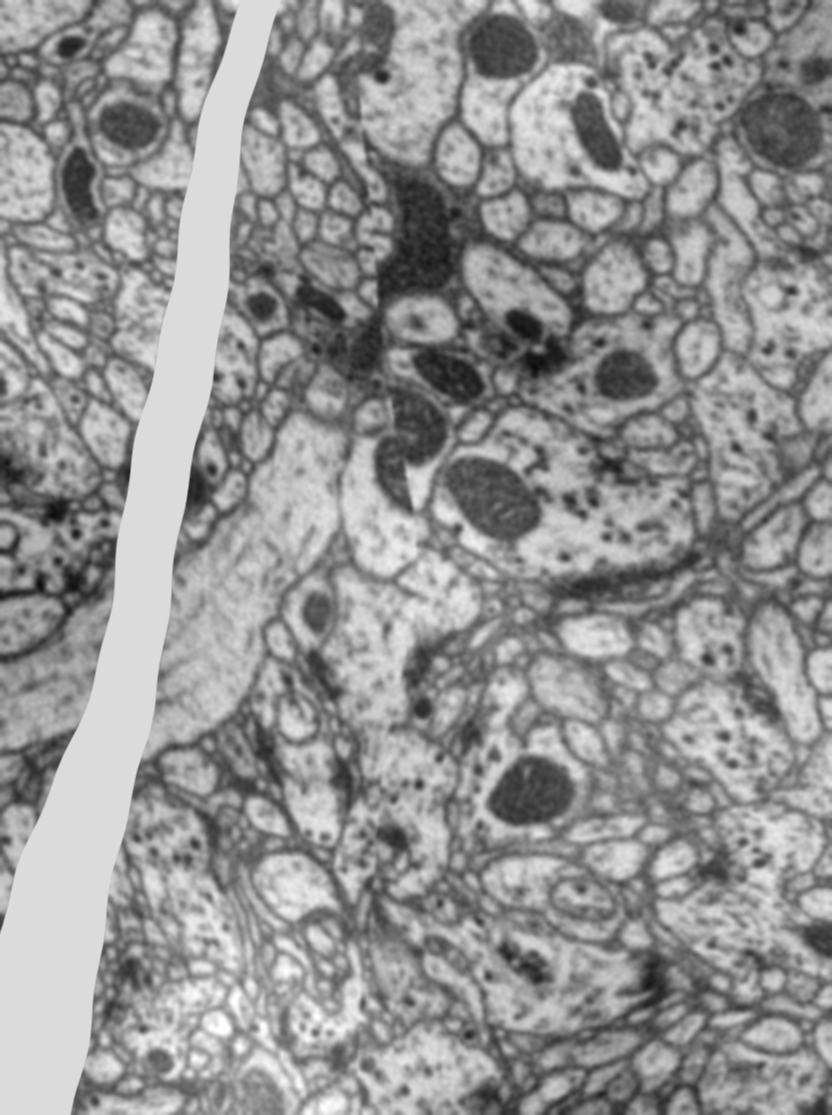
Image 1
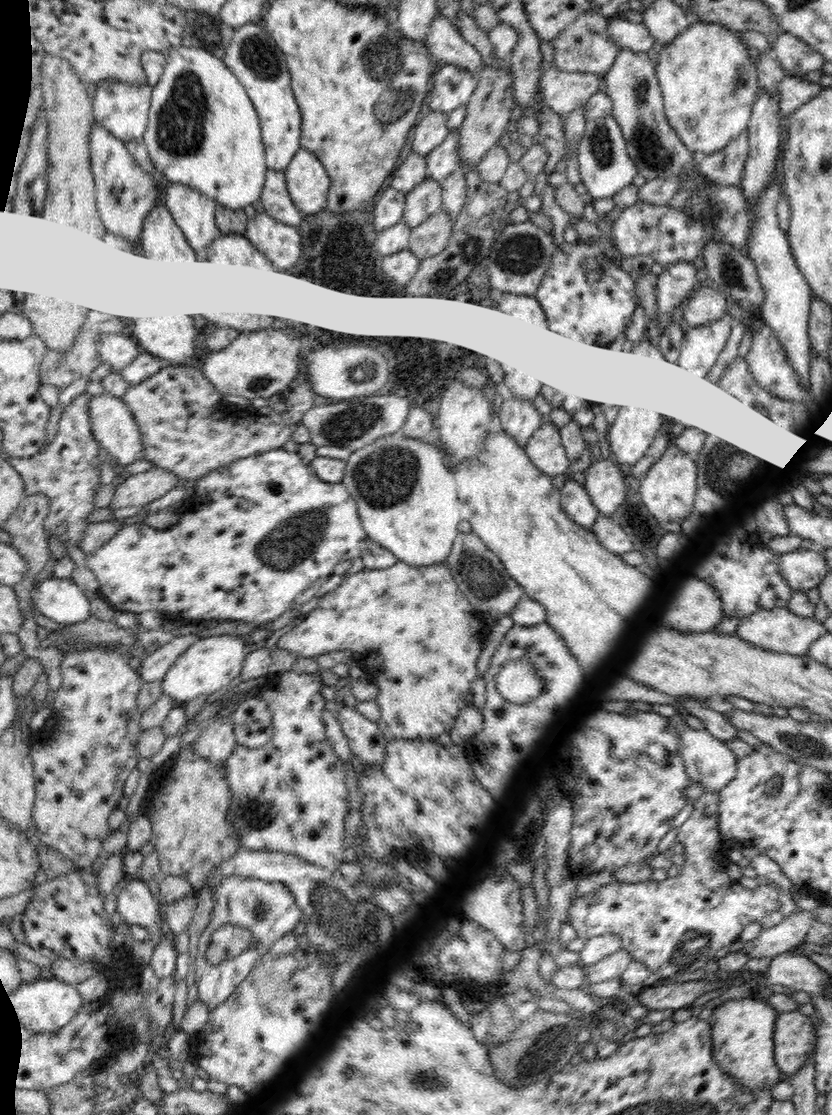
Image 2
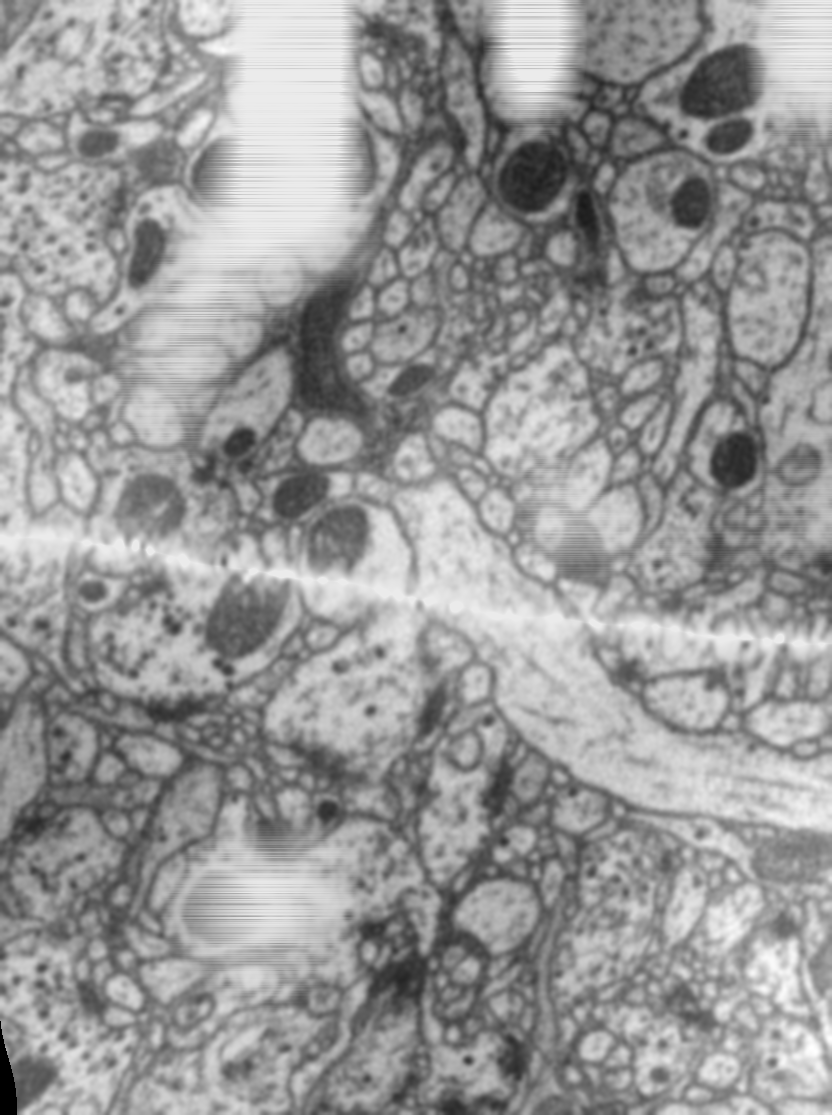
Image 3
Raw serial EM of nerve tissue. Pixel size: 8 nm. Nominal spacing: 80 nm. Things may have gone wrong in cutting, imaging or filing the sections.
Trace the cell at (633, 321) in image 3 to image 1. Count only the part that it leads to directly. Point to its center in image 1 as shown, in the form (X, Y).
(82, 277)

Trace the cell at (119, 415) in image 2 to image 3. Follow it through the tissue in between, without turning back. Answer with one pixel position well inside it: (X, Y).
(77, 485)

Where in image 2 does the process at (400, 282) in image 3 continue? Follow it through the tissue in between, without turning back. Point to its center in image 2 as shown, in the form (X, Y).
(423, 201)

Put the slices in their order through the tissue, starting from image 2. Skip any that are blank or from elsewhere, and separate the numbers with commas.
2, 1, 3

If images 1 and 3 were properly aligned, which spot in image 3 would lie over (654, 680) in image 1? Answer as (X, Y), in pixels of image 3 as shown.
(121, 801)

